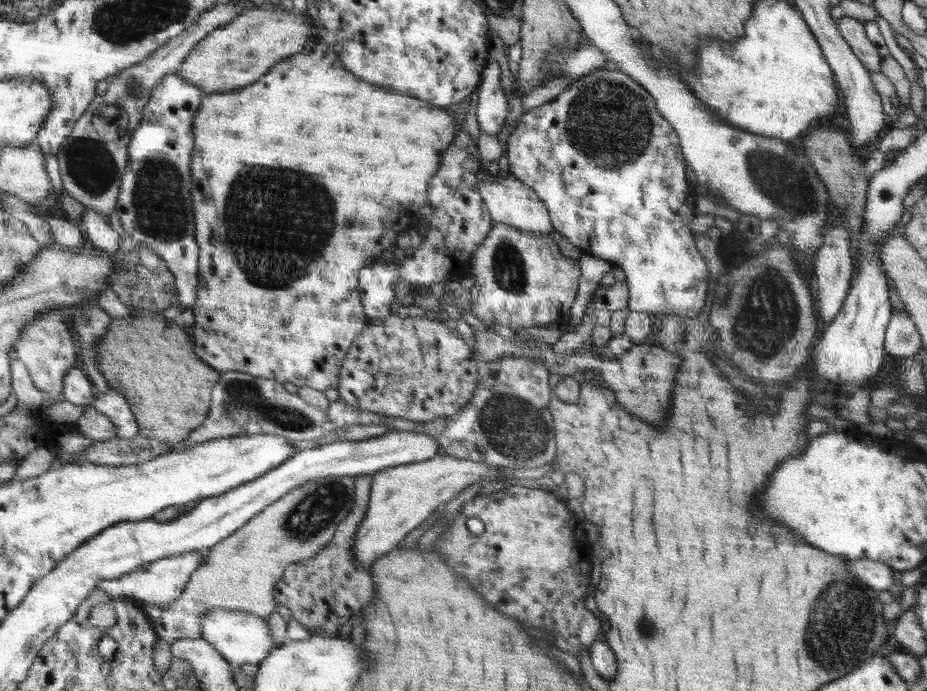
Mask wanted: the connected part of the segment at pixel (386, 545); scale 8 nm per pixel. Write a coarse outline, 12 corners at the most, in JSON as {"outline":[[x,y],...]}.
{"outline":[[434,455],[373,474],[353,553],[369,569],[488,463]]}

